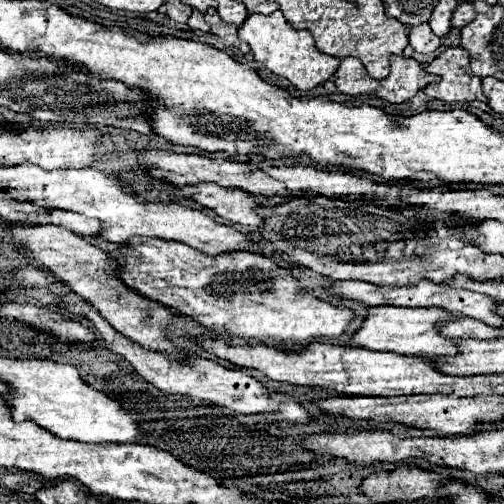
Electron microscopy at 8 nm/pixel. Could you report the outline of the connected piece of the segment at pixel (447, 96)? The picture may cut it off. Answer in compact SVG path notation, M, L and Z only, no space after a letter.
M449 47L431 63L423 65L427 73L440 76L441 83L431 83L423 91L439 101L487 101L481 91L481 79L472 74L469 53L463 47Z

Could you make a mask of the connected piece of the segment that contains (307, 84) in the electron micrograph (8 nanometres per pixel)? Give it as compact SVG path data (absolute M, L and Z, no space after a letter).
M281 9L273 11L271 15L261 15L261 13L251 13L247 15L245 23L239 27L239 37L251 47L253 57L261 61L271 73L289 79L299 91L309 91L319 83L325 83L339 67L337 57L329 57L317 51L315 41L309 31L305 29L295 29L283 15Z

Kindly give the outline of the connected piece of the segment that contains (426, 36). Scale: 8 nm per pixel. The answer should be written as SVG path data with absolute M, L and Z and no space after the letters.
M429 23L409 27L409 45L419 53L431 53L441 45L441 39L431 31Z

